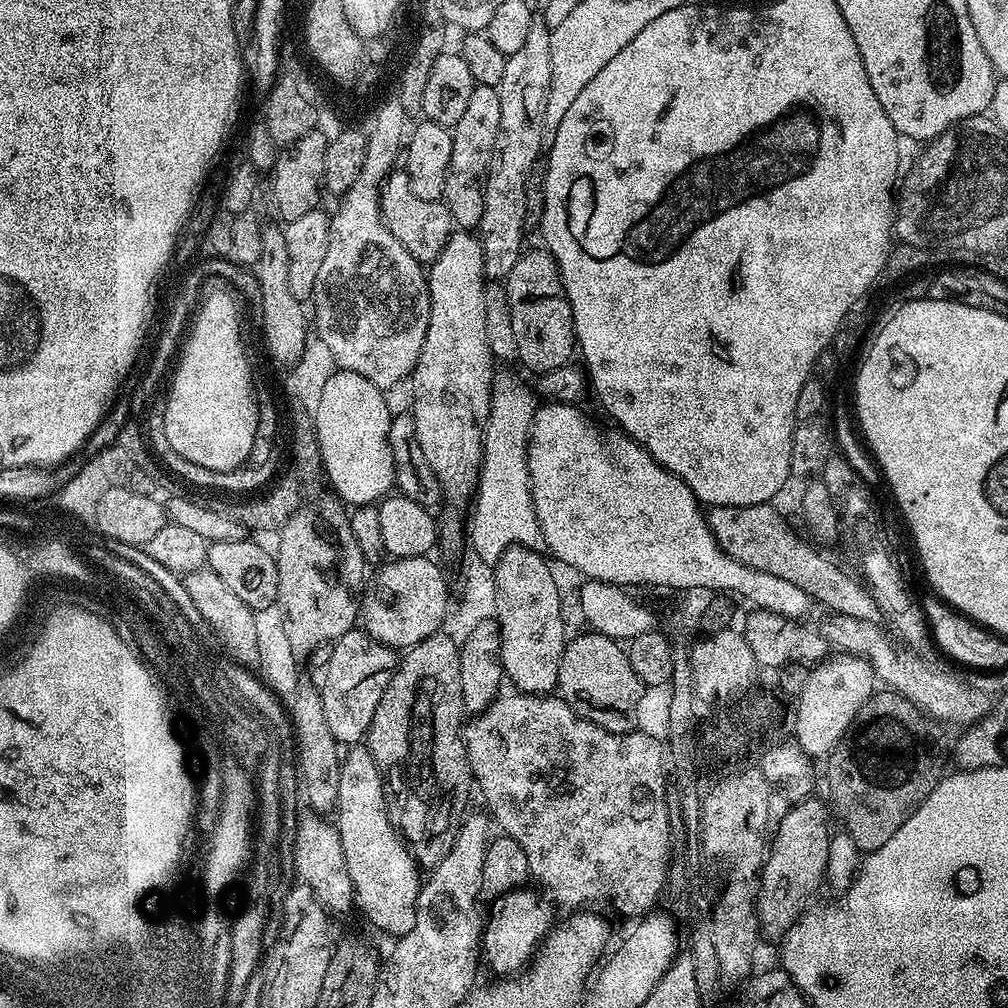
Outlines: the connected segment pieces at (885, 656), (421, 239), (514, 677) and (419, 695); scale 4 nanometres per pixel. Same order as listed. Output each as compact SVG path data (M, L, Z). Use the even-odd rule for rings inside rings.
M835 614L827 617L829 620L822 625L824 636L829 645L836 644L841 653L852 656L862 656L868 661L873 672L881 681L885 680L887 687L914 702L927 715L937 721L949 720L959 726L971 726L977 724L982 717L987 716L994 707L994 700L987 696L980 688L951 676L948 672L936 668L937 665L930 661L923 661L915 652L909 651L904 646L896 649L892 640L883 632L883 627L874 622L862 622L858 618L838 616Z
M393 170L388 173L384 183L380 185L380 217L384 219L384 225L414 254L414 258L425 266L431 266L442 254L442 246L452 237L454 221L450 210L440 200L427 200L418 198L414 189L410 186L410 178L407 171Z
M520 544L508 548L493 567L497 600L494 619L500 625L504 675L517 693L543 696L558 682L558 666L564 653L564 612L560 609L560 588L541 553Z
M443 630L436 631L428 638L423 638L422 642L418 642L412 648L407 649L399 657L394 673L386 686L385 693L382 694L381 701L378 702L377 709L374 710L373 721L370 722L366 735L366 747L368 753L372 755L372 761L376 763L376 769L380 772L380 780L384 784L384 805L388 807L388 817L390 822L395 826L396 831L404 837L405 841L410 845L411 851L414 853L417 861L424 862L428 856L428 843L436 840L448 827L452 824L452 815L456 812L456 803L464 800L468 796L468 791L473 791L474 781L472 779L472 767L468 761L466 754L466 746L464 745L464 737L462 735L462 725L466 720L464 711L464 699L462 698L462 673L458 662L460 661L460 645L455 644Z

